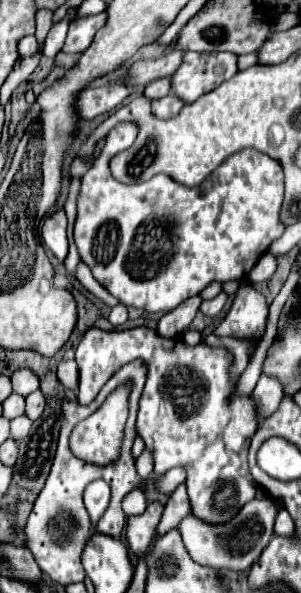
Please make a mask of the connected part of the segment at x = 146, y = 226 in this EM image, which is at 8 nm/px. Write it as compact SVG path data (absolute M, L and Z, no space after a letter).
M134 123L116 125L106 137L100 157L82 177L76 203L74 243L94 279L118 297L122 305L148 313L168 313L182 301L198 295L212 281L226 283L244 279L250 273L270 243L284 233L284 225L278 221L284 177L282 167L268 155L256 149L242 149L220 163L198 187L184 187L166 175L156 175L138 185L124 185L112 177L108 163L114 155L130 149L136 135L138 127Z

